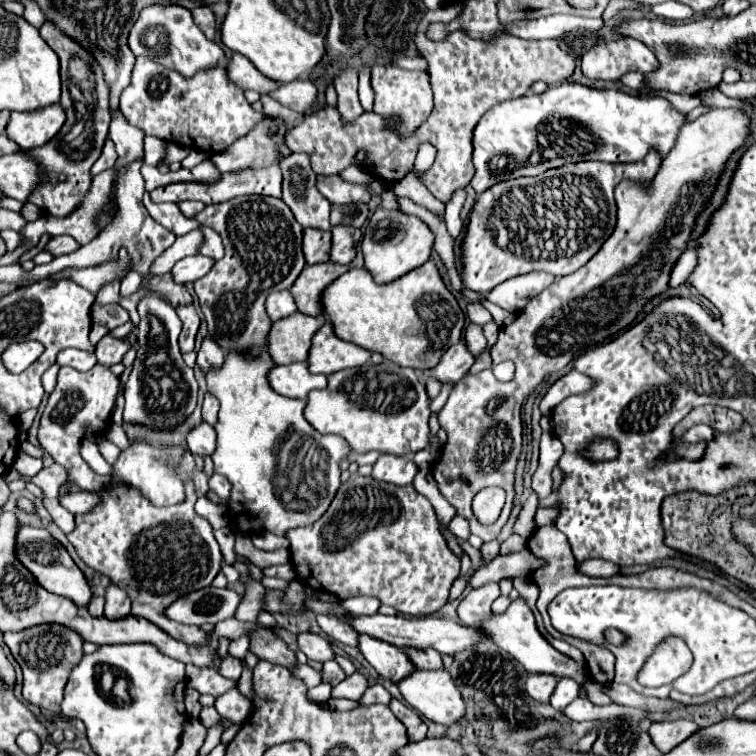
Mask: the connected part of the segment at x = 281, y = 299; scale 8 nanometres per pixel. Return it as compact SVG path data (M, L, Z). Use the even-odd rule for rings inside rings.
M284 290L284 292L276 292L276 294L270 294L270 296L268 296L266 310L268 310L270 320L276 322L276 320L280 320L280 318L286 318L286 316L294 314L294 312L296 312L296 304L294 304L290 292Z

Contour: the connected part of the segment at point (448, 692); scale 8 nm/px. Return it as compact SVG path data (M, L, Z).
M446 668L442 670L414 670L408 678L404 678L404 682L398 682L398 688L404 696L404 700L422 716L426 716L428 720L440 722L444 726L450 726L452 722L460 720L464 716L464 700L460 690L456 688L456 684L450 678L450 672Z

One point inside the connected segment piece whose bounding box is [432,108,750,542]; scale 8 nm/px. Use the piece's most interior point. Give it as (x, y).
(591, 305)

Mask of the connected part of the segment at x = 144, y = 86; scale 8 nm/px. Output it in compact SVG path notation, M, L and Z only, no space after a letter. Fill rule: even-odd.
M136 58L136 66L132 72L132 82L130 86L120 94L120 112L132 126L144 130L148 136L162 138L166 142L176 142L178 146L190 146L190 150L200 150L200 152L222 152L226 150L236 138L242 138L252 130L252 122L260 122L262 112L254 112L254 108L246 102L244 92L234 86L226 78L224 66L216 66L212 70L204 70L196 74L194 78L186 80L174 70L166 70L164 66L152 62L150 58Z

